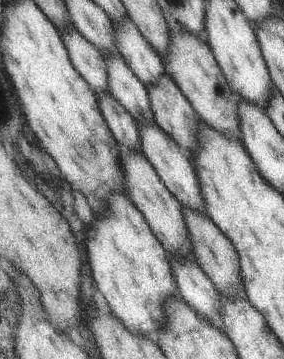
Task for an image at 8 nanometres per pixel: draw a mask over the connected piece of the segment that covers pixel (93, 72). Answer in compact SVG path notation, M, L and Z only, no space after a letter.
M72 25L61 31L61 38L68 50L72 65L86 80L90 89L96 95L108 92L105 57L101 51Z

